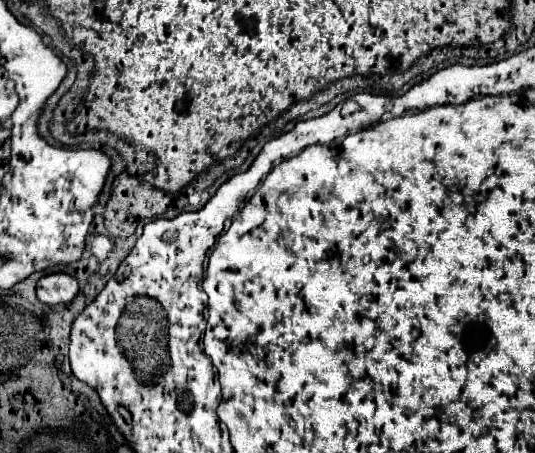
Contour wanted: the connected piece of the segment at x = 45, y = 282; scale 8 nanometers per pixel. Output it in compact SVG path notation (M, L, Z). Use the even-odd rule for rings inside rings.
M48 274L40 278L36 284L38 300L50 306L68 304L74 300L76 294L78 294L78 282L68 274Z

